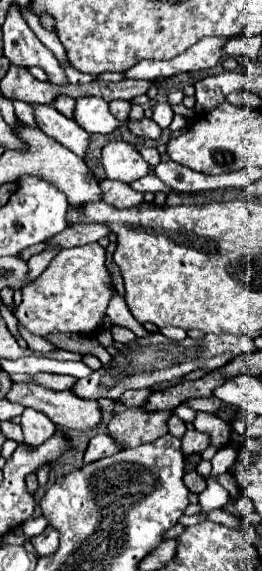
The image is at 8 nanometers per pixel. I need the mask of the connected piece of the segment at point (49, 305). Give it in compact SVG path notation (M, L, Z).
M98 243L60 251L42 275L22 289L22 303L16 309L18 321L38 337L44 337L48 333L96 335L112 297L112 289L108 289L108 285L112 285L112 279L104 261L106 249Z

